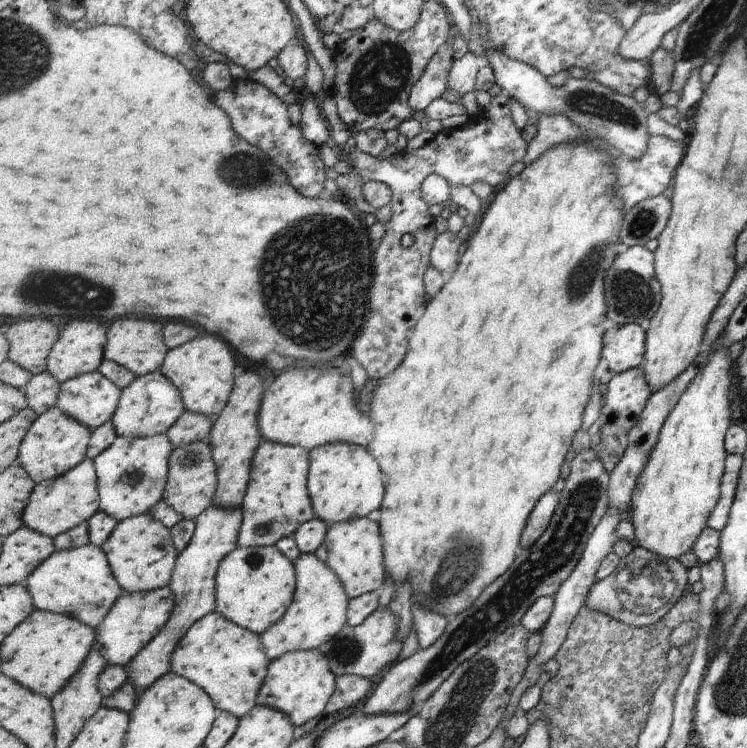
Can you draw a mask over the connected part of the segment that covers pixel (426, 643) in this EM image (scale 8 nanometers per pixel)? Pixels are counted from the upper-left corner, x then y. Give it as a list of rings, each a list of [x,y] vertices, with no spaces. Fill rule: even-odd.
[[[415,604],[412,612],[419,649],[430,648],[445,633],[448,622],[441,614],[424,610]]]

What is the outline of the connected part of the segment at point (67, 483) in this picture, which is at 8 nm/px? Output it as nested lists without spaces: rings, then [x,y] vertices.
[[[87,458],[74,470],[59,478],[36,484],[24,514],[24,526],[55,539],[89,522],[99,511],[100,497],[96,465],[93,459]]]

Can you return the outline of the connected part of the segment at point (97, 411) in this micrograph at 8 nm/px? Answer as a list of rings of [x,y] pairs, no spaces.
[[[100,371],[83,374],[61,384],[58,408],[91,430],[112,421],[122,391]]]

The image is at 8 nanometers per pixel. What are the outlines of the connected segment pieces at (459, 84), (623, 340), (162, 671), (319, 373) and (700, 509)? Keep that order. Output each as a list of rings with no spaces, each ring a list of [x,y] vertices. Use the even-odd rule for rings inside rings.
[[[467,52],[454,62],[448,77],[448,86],[461,96],[475,91],[479,69],[482,68],[483,63],[484,60],[480,55]]]
[[[637,324],[618,326],[604,332],[604,350],[602,357],[608,362],[609,370],[613,373],[623,373],[643,365],[646,360],[646,331]]]
[[[212,505],[196,519],[192,544],[178,557],[170,585],[176,599],[174,613],[160,634],[127,667],[128,681],[135,684],[139,695],[159,678],[171,672],[171,658],[187,632],[205,616],[216,612],[216,578],[222,561],[239,548],[238,539],[243,523],[243,509],[223,509]]]
[[[291,368],[275,377],[264,393],[259,414],[259,429],[264,440],[305,448],[311,452],[332,443],[367,446],[375,436],[375,426],[369,416],[357,410],[357,396],[351,378],[341,376],[337,368],[301,370]]]
[[[719,336],[710,343],[704,366],[692,377],[685,391],[679,396],[677,407],[671,412],[670,418],[663,426],[656,450],[651,454],[646,470],[638,481],[633,494],[632,526],[640,547],[648,549],[657,558],[679,559],[687,553],[689,546],[693,548],[714,507],[720,498],[722,477],[727,458],[725,452],[725,430],[729,427],[729,386],[731,386],[731,358],[727,348],[721,344]]]

